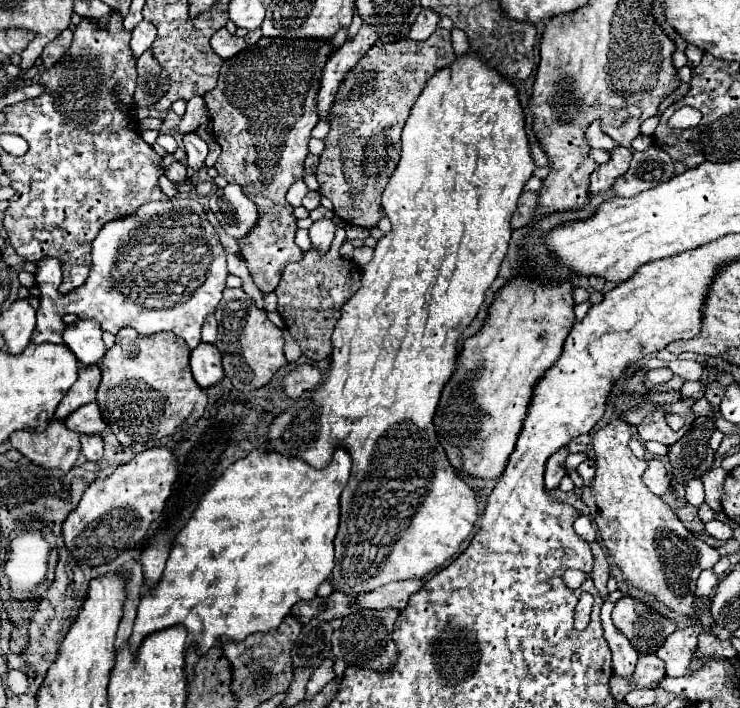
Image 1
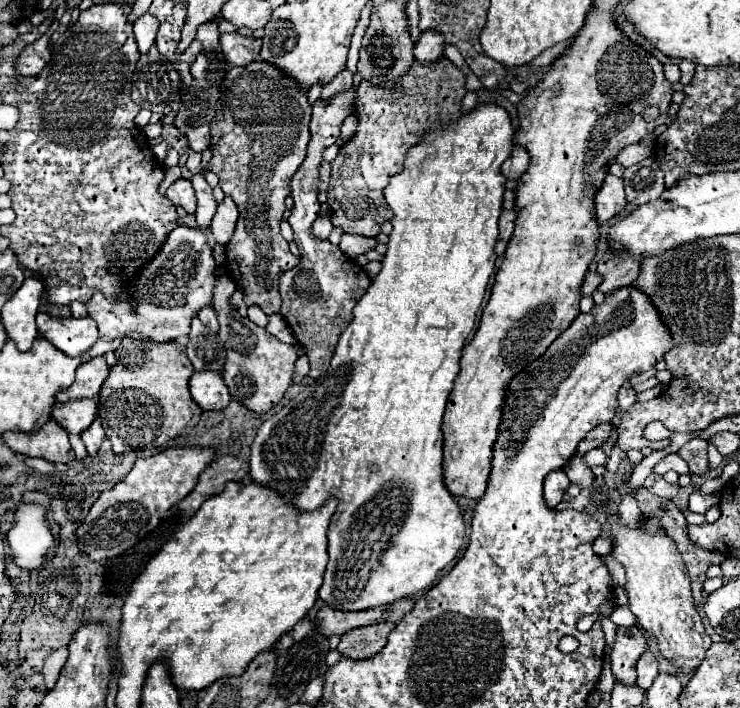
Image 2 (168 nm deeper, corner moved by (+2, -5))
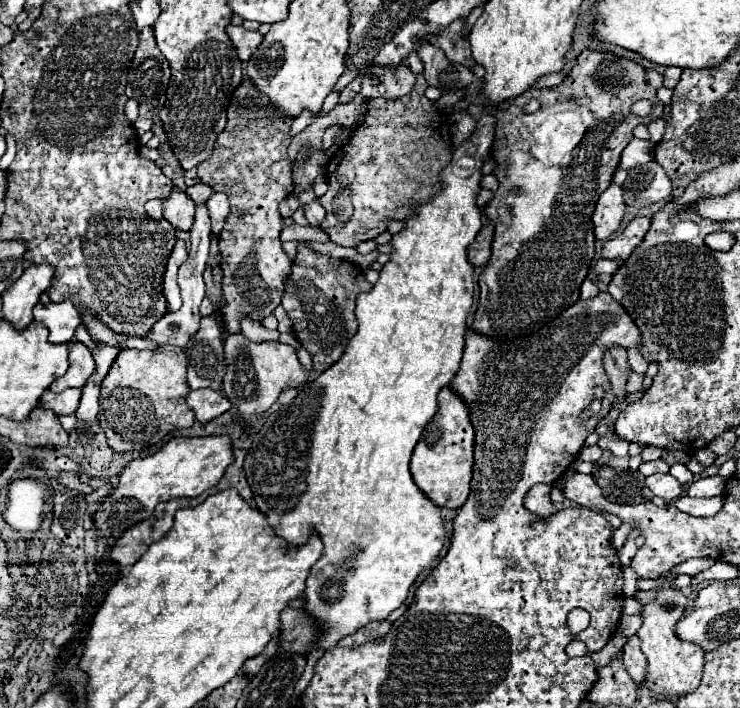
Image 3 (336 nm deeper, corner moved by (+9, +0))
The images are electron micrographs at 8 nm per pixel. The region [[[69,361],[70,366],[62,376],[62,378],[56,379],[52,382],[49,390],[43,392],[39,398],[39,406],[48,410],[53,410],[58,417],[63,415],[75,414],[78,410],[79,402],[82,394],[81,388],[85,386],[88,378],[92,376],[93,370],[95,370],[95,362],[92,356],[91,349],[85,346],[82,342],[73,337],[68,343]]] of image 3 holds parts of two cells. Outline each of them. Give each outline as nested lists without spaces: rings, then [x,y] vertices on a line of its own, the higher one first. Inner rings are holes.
[[[73,337],[68,343],[70,366],[62,376],[52,382],[49,390],[54,393],[64,392],[67,388],[83,388],[95,370],[91,349]]]
[[[67,388],[64,392],[54,393],[51,390],[43,392],[39,398],[39,406],[53,410],[58,417],[75,414],[81,398],[81,388]]]

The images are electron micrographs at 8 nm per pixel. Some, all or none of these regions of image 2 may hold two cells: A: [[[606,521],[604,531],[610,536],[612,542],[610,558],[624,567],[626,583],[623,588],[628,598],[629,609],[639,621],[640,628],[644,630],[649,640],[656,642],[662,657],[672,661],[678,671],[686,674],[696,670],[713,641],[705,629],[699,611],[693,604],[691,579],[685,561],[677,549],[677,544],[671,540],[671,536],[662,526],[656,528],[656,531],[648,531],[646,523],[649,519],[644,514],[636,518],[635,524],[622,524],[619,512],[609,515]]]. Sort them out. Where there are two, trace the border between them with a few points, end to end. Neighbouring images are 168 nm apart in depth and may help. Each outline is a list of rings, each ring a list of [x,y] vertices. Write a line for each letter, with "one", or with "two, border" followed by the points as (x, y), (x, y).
A: one

